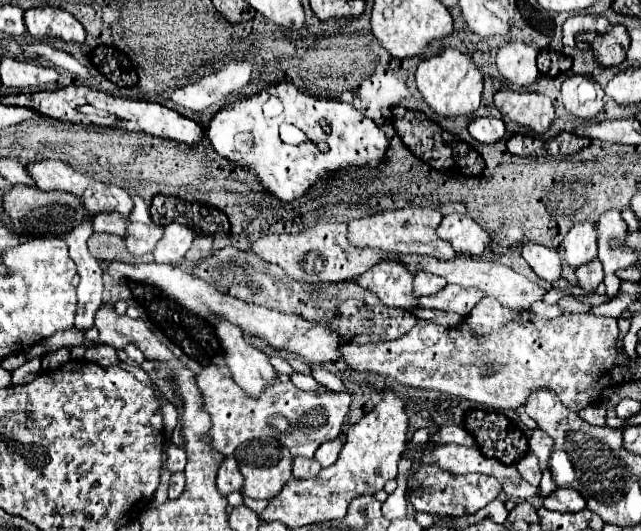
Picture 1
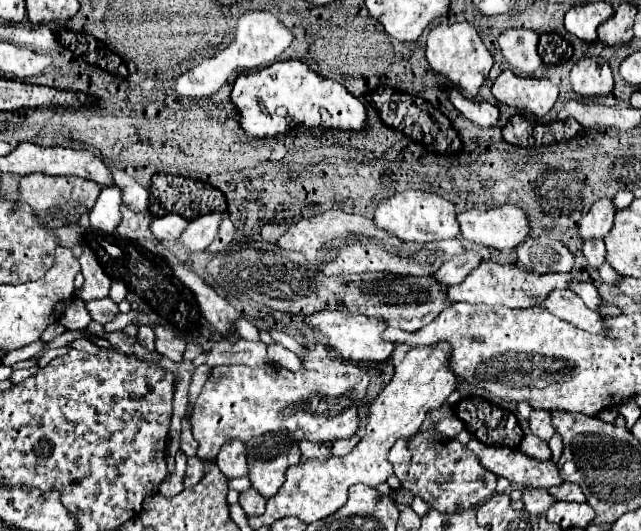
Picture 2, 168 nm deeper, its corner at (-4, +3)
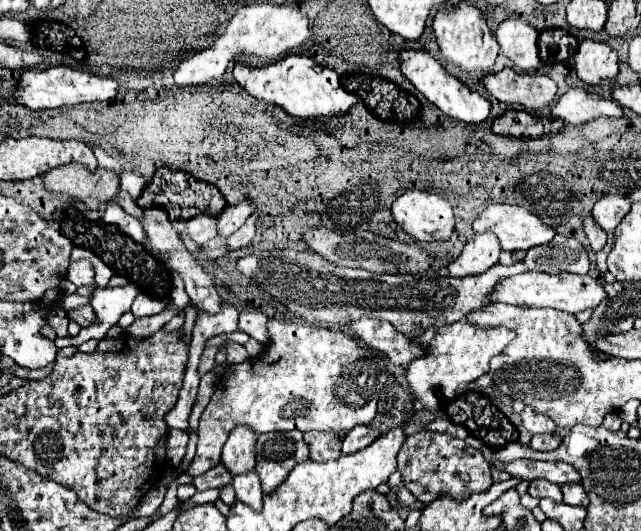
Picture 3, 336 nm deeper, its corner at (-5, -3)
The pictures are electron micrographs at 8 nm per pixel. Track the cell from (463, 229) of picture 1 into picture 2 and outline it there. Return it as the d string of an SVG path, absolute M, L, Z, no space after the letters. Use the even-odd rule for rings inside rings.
M518 206L468 210L458 214L460 232L466 240L496 250L512 250L530 236L528 214Z

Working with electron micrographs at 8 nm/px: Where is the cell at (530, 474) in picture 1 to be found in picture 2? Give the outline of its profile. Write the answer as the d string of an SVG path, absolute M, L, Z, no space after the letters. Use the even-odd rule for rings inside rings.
M534 434L524 436L524 440L520 442L520 450L526 452L528 456L536 458L536 460L548 460L548 458L552 456L548 442L542 442L542 440L540 440L538 436L534 436Z

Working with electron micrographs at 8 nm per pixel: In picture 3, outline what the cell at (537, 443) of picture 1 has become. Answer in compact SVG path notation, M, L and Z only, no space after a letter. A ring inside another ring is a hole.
M525 408L523 414L523 426L531 432L531 434L553 434L555 432L555 424L551 418L543 416L543 414L537 414L533 412L531 408Z

